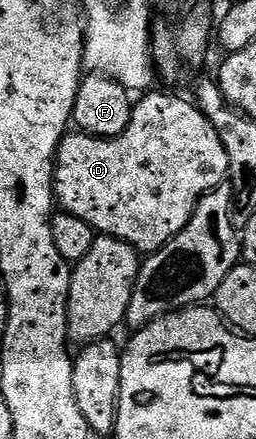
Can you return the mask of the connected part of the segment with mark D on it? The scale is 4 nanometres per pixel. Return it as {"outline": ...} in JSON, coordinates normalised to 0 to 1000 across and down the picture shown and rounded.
{"outline":[[[590,212],[523,232],[504,289],[473,308],[355,312],[320,298],[266,301],[215,351],[215,453],[242,483],[301,490],[359,513],[375,533],[473,544],[559,581],[605,576],[680,544],[762,487],[777,456],[895,403],[895,362],[855,303],[773,237],[734,230]]]}

